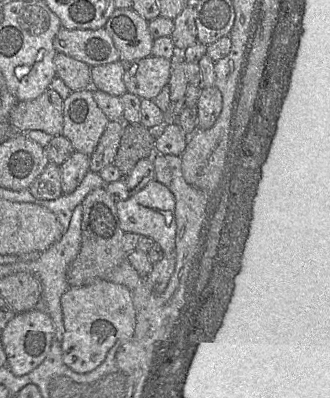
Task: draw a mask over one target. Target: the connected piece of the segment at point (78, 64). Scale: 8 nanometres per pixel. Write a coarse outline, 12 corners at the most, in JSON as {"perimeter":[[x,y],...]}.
{"perimeter":[[56,53],[56,76],[72,92],[91,87],[91,67]]}

